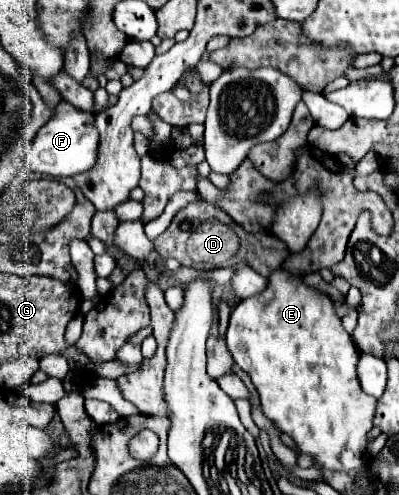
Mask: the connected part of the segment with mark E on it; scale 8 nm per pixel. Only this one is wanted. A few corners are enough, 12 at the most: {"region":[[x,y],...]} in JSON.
{"region":[[275,270],[227,348],[325,470],[369,460],[377,398],[329,296]]}

